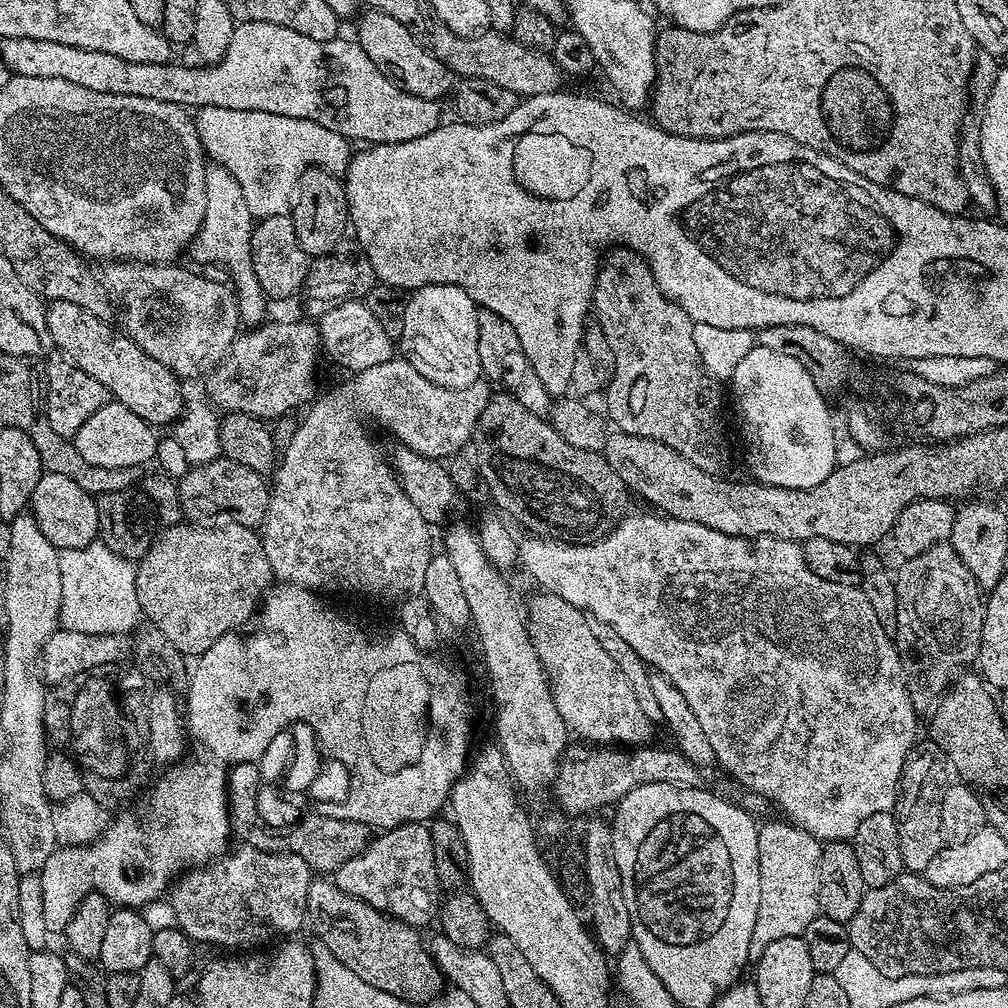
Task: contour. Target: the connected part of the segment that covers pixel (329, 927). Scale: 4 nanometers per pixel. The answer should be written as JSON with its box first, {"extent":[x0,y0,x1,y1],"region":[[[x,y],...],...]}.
{"extent":[306,878,446,1006],"region":[[[328,878],[313,879],[310,890],[306,894],[306,917],[307,923],[312,924],[316,931],[316,936],[323,947],[329,948],[331,952],[339,958],[362,982],[370,982],[378,990],[386,994],[394,994],[402,997],[413,1006],[427,1005],[429,1000],[435,1000],[446,988],[446,979],[440,972],[440,967],[436,965],[436,960],[428,952],[428,945],[425,937],[420,937],[421,933],[417,929],[403,924],[400,920],[387,916],[374,906],[359,900],[357,896],[346,894],[338,885]]]}

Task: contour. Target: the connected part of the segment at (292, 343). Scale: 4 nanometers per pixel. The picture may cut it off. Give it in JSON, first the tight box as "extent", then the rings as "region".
{"extent":[207,320,321,422],"region":[[[284,320],[281,324],[265,322],[253,327],[243,334],[237,335],[232,348],[224,356],[224,361],[207,373],[209,396],[207,399],[225,413],[241,412],[256,416],[265,422],[279,421],[292,414],[288,412],[294,411],[304,403],[307,405],[317,397],[316,372],[321,346],[320,329],[315,321]]]}

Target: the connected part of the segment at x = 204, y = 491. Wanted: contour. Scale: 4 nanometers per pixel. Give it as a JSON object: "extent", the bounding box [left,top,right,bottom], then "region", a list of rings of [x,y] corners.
{"extent":[178,458,270,529],"region":[[[221,458],[209,464],[198,464],[188,469],[178,480],[180,510],[185,521],[202,528],[221,528],[227,524],[241,524],[259,529],[268,516],[270,484],[261,473],[238,462]]]}

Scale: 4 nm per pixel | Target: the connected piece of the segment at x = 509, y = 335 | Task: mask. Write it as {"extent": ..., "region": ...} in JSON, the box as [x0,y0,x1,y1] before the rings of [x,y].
{"extent":[476,307,554,417],"region":[[[477,307],[476,313],[478,314],[478,358],[481,373],[493,385],[501,384],[504,387],[501,389],[518,402],[522,402],[522,406],[526,406],[530,414],[547,417],[551,413],[554,397],[548,393],[546,386],[542,386],[536,368],[530,366],[530,358],[526,358],[526,350],[522,350],[522,342],[514,326],[510,326],[506,318],[494,314],[494,310]]]}

